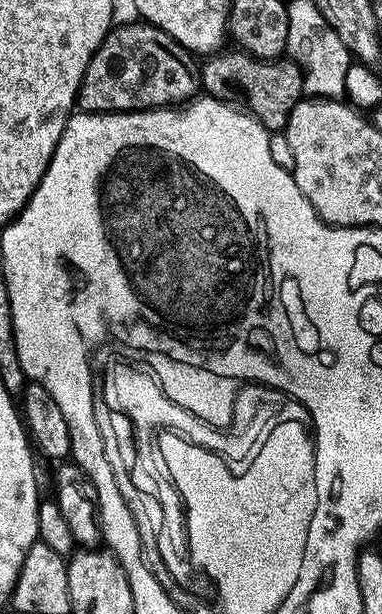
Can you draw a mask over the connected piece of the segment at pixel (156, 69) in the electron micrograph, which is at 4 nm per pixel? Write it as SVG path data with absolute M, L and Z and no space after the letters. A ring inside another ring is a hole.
M116 24L85 67L77 105L85 113L126 113L140 109L178 107L201 89L196 58L156 25Z

